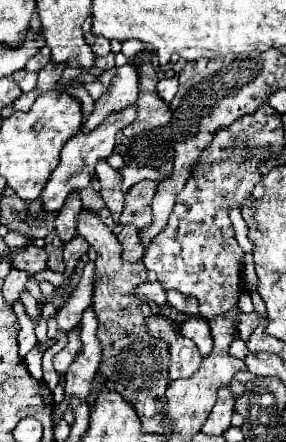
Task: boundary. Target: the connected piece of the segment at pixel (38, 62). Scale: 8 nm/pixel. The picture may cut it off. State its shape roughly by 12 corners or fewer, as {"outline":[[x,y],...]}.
{"outline":[[42,47],[28,63],[26,71],[40,71],[50,61],[48,47]]}

